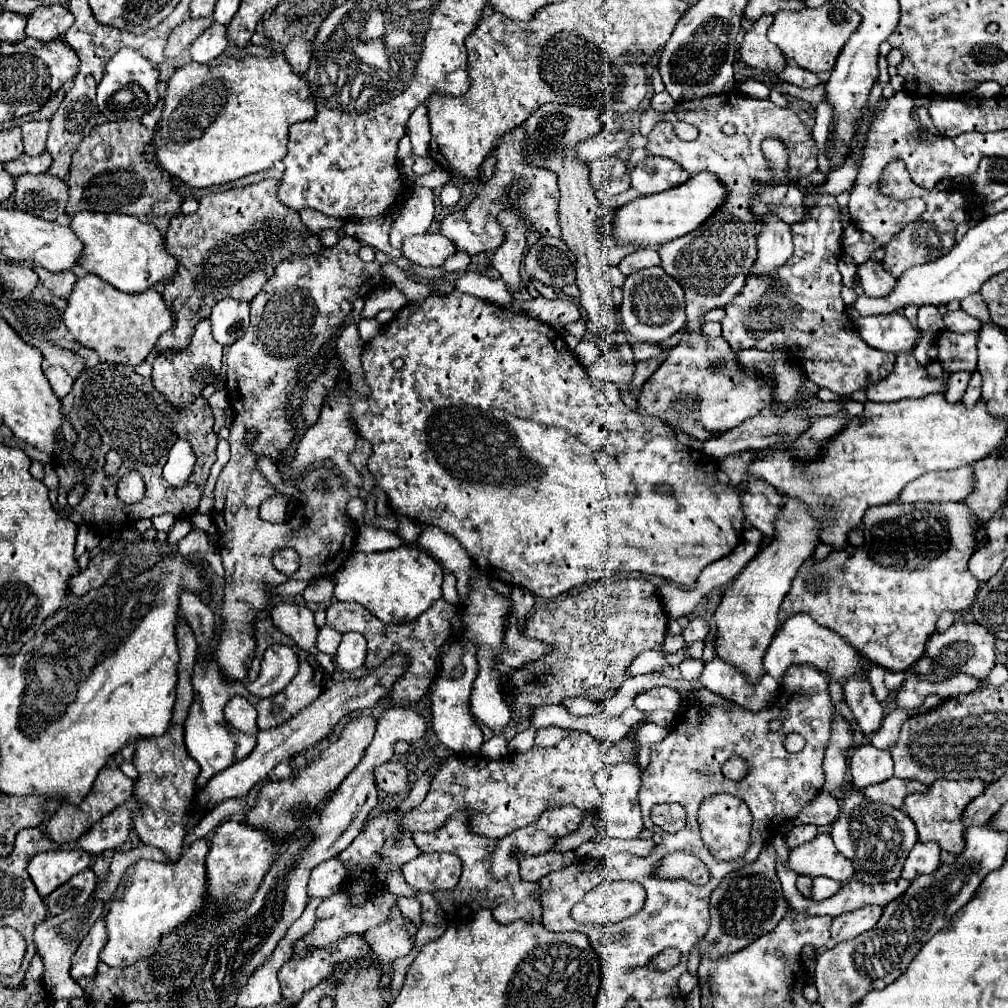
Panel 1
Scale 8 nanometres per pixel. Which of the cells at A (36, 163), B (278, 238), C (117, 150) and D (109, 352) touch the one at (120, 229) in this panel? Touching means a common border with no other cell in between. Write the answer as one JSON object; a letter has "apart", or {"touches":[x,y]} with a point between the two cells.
{"A":"apart","B":{"touches":[176,260]},"C":{"touches":[108,212]},"D":{"touches":[120,289]}}

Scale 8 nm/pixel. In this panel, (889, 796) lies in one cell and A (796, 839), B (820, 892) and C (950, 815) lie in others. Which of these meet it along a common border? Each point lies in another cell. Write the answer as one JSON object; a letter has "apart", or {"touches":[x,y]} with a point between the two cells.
{"A":"apart","B":"apart","C":{"touches":[912,793]}}

